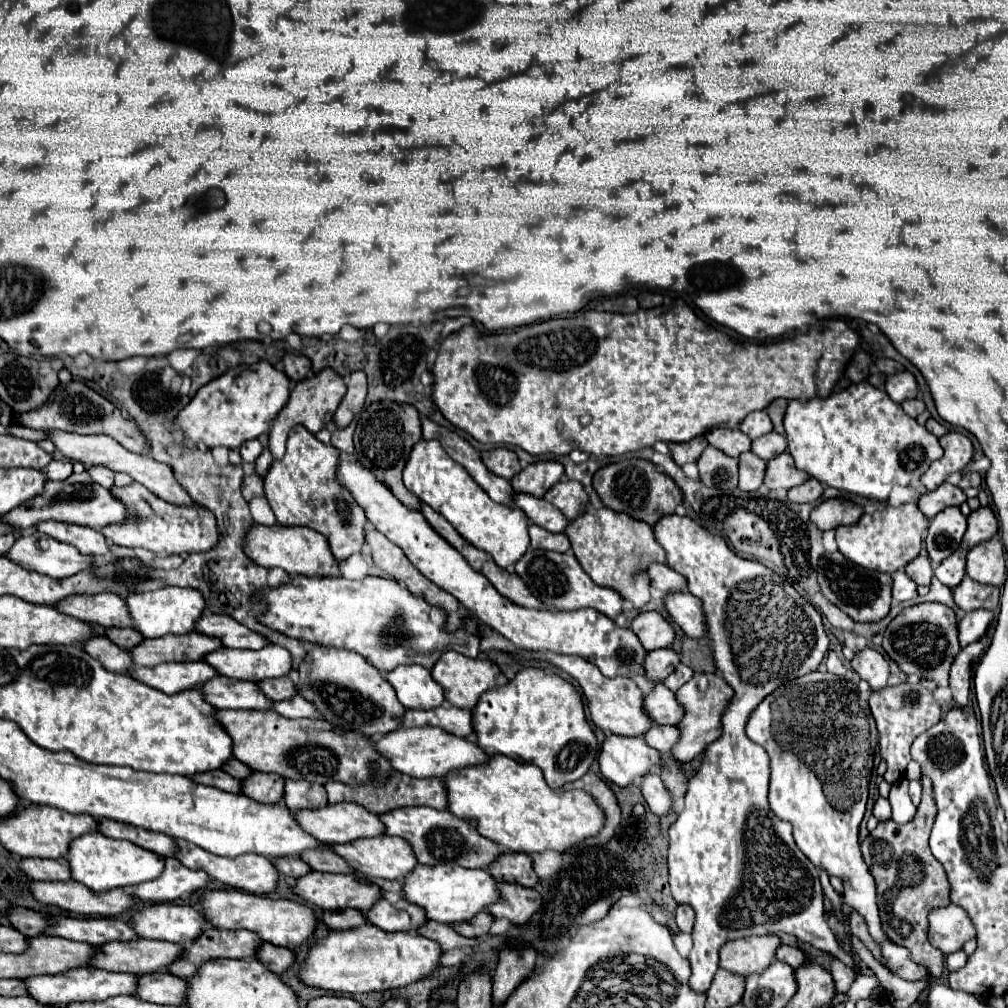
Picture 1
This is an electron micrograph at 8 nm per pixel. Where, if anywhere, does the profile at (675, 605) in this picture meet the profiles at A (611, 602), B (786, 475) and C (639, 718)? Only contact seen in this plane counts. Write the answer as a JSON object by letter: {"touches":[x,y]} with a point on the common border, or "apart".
{"A":"apart","B":"apart","C":"apart"}

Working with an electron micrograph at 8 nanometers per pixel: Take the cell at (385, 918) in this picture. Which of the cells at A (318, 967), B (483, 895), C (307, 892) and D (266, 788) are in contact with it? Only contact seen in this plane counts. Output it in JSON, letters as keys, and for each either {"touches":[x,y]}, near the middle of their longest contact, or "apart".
{"A":{"touches":[390,931]},"B":{"touches":[418,906]},"C":{"touches":[373,904]},"D":"apart"}

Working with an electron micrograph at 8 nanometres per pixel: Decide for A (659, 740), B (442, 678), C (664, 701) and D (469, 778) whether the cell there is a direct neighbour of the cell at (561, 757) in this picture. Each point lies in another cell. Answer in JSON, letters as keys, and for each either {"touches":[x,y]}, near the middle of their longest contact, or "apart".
{"A":"apart","B":{"touches":[487,690]},"C":"apart","D":{"touches":[532,764]}}

